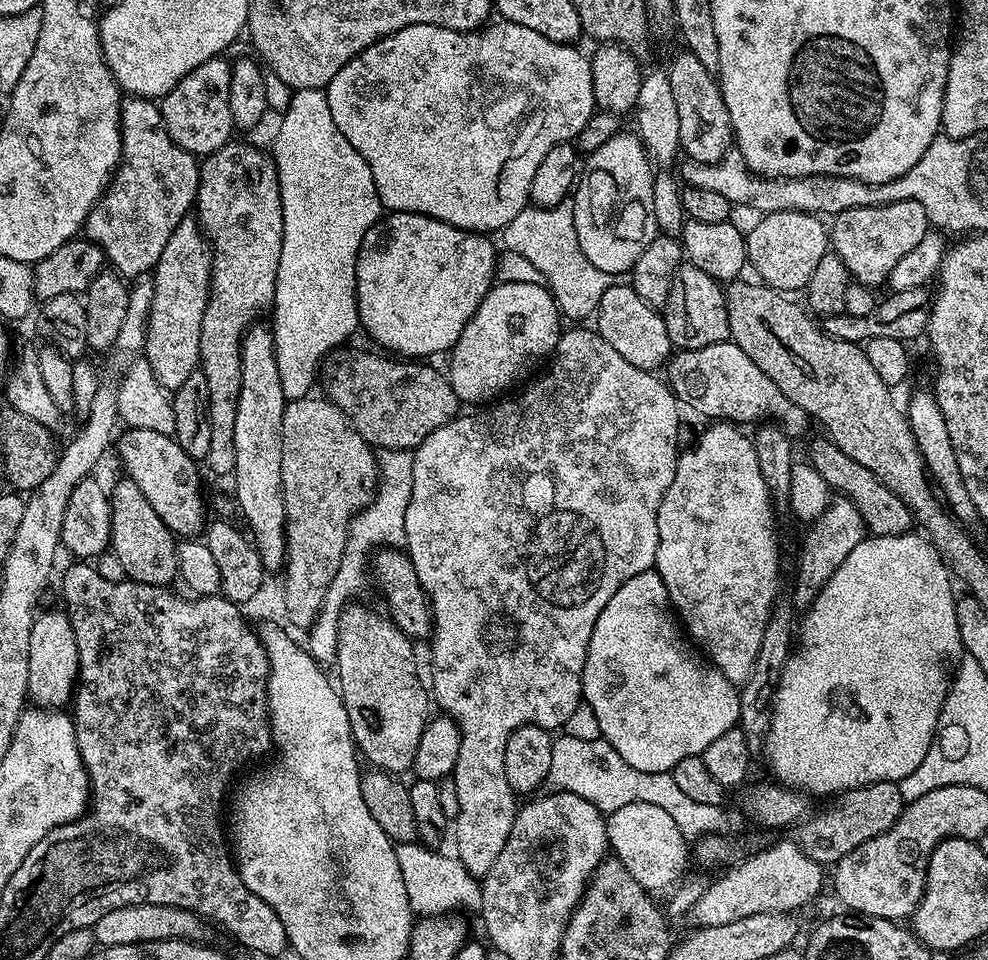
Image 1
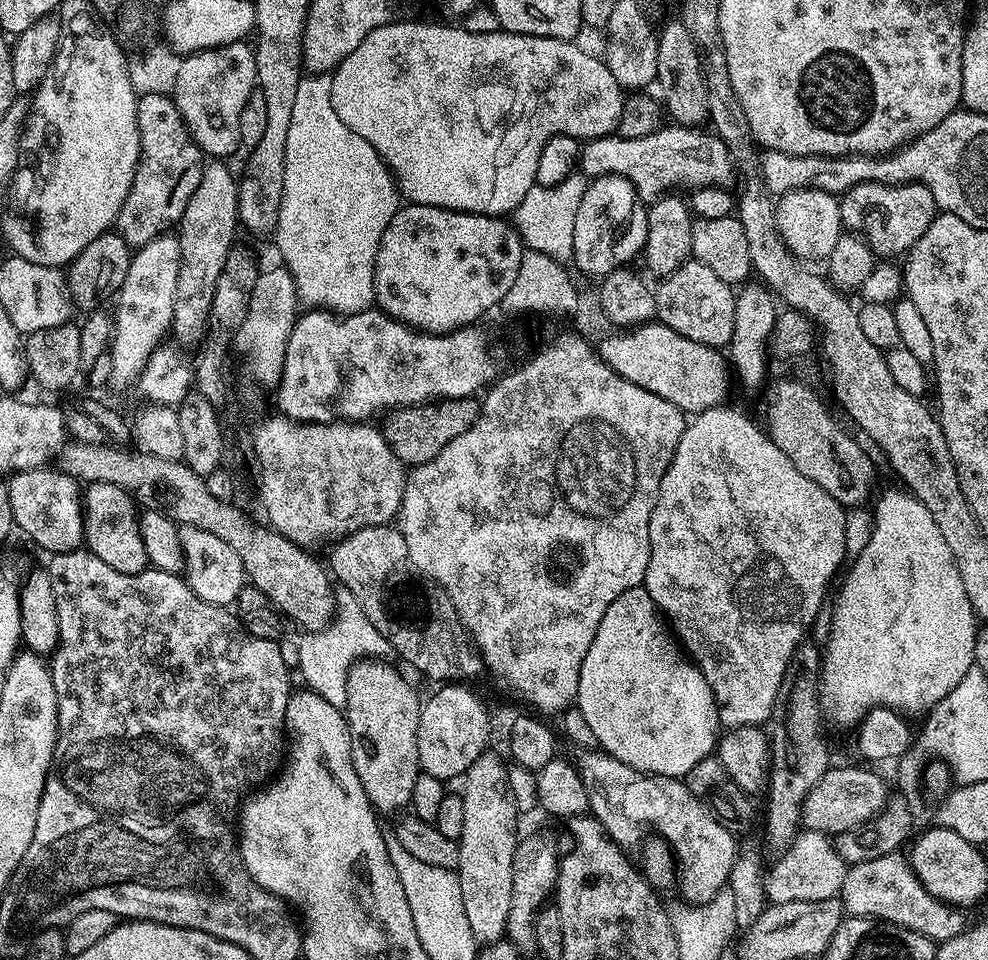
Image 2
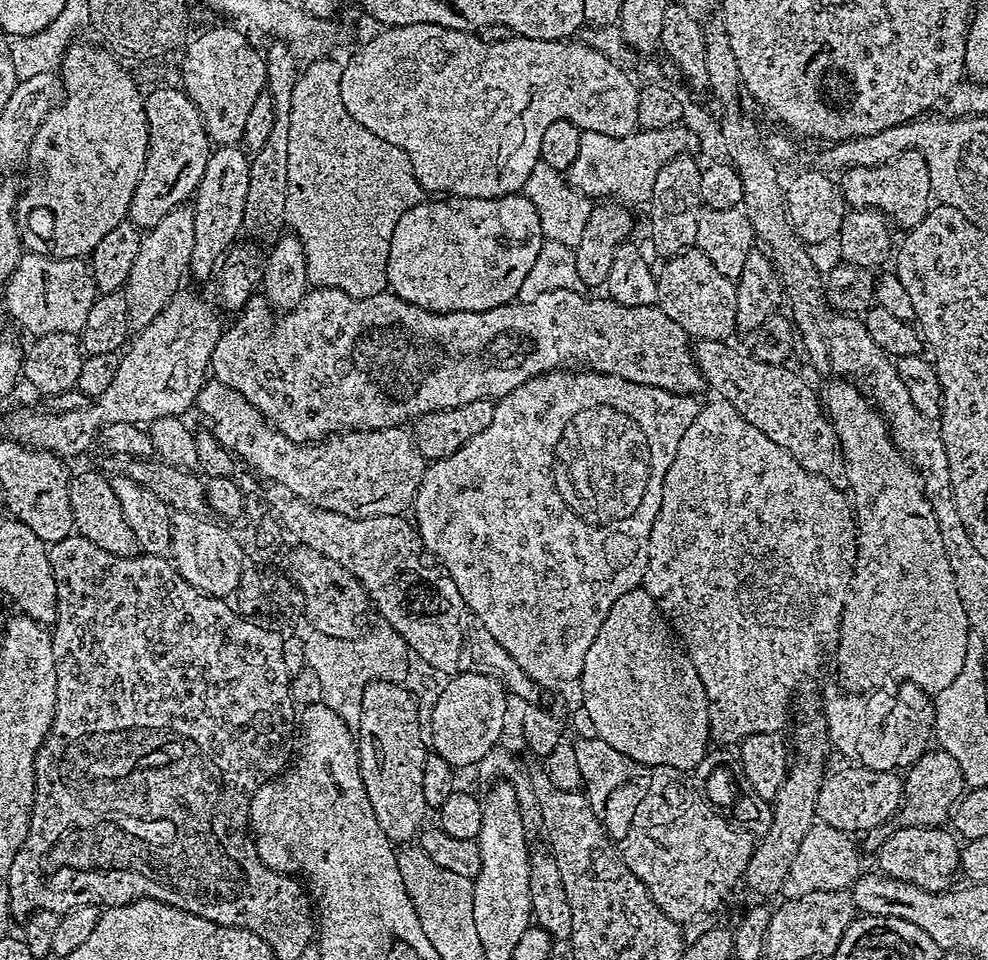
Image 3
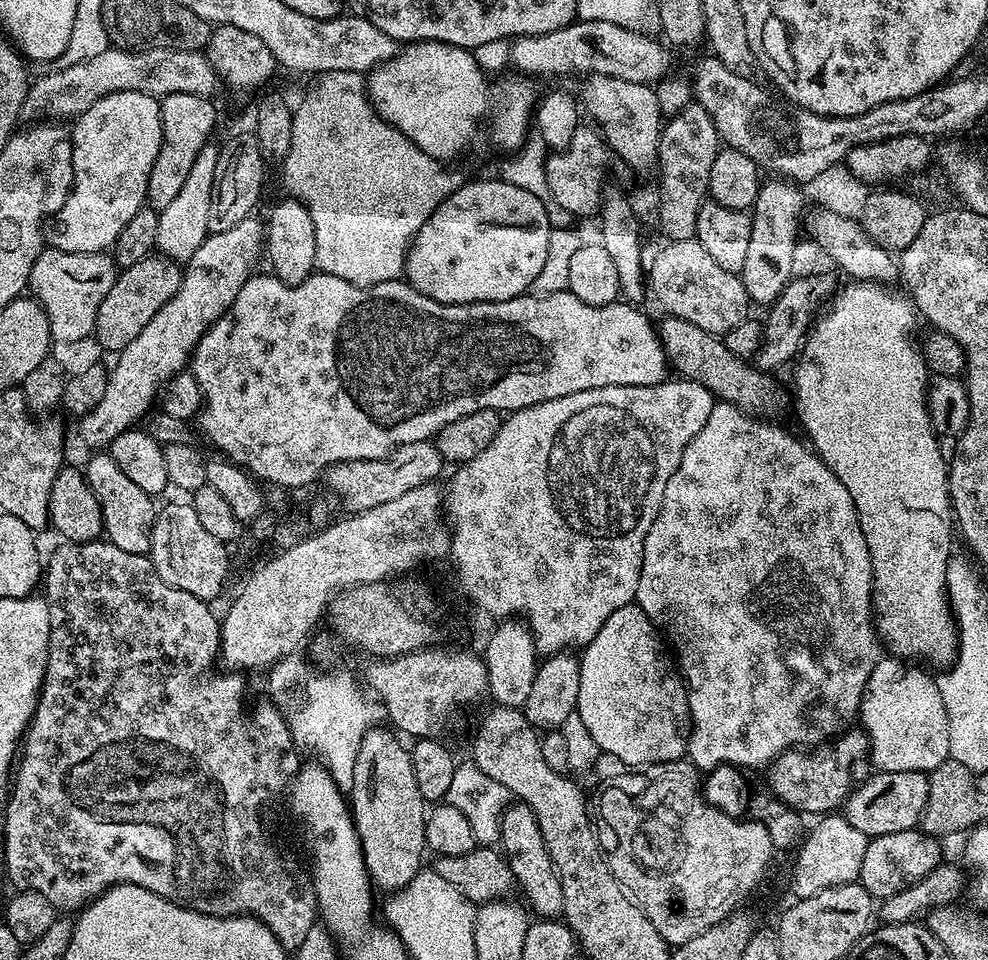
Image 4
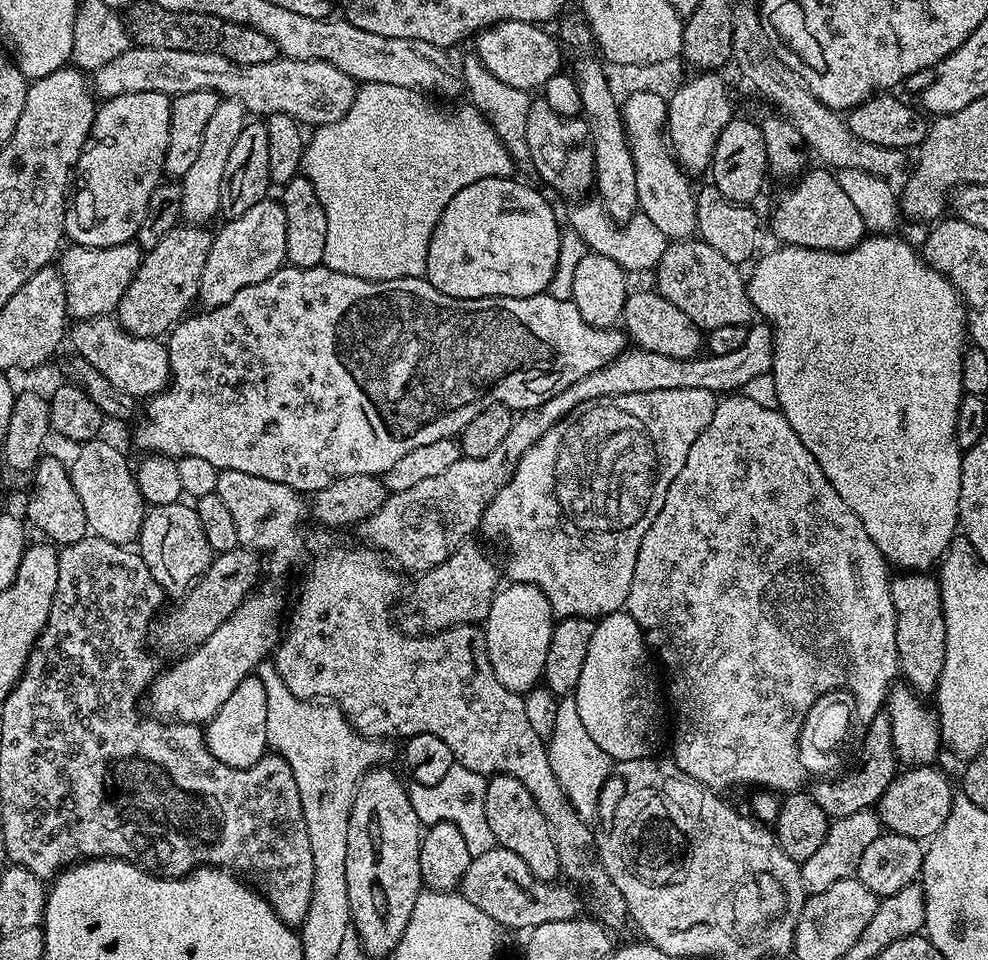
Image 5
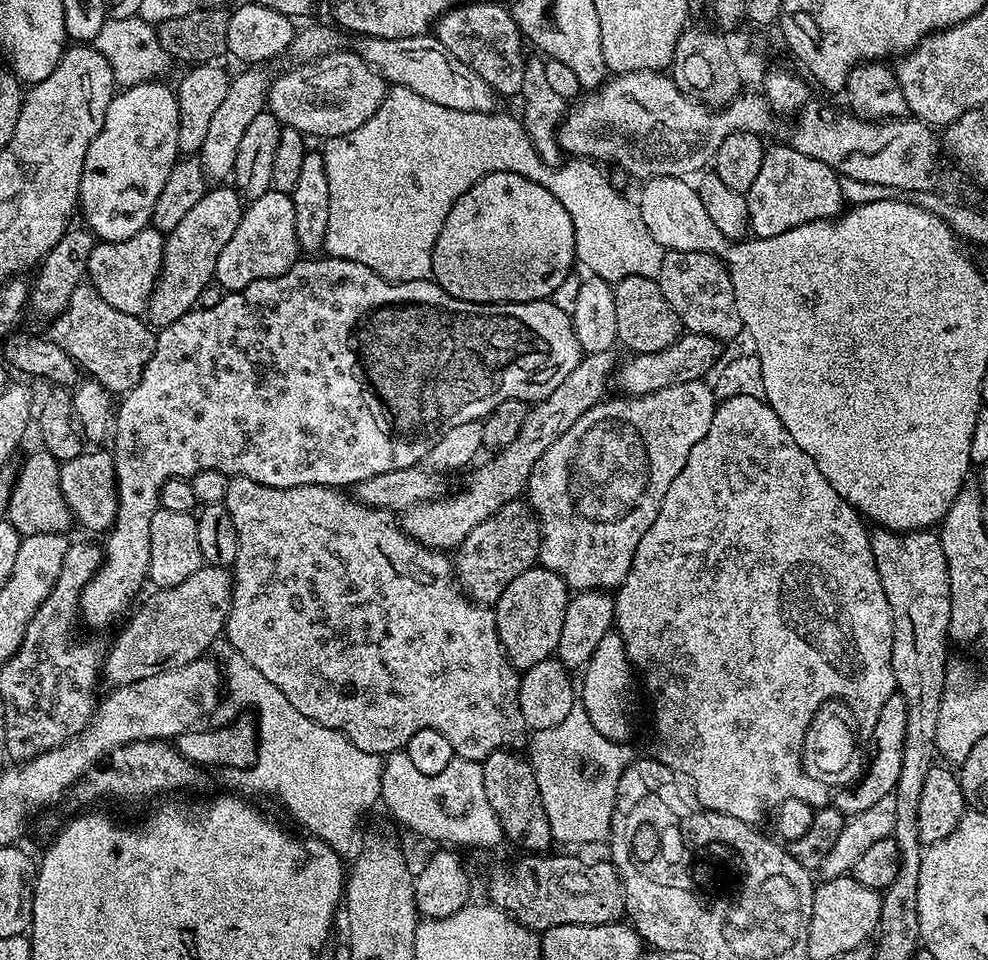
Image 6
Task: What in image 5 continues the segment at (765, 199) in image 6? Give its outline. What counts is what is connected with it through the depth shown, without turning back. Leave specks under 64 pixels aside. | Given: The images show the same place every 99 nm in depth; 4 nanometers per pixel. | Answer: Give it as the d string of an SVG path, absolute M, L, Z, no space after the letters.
M816 166L816 169L805 171L793 183L793 188L788 188L776 200L772 208L772 232L777 236L779 243L793 248L813 248L814 250L826 250L827 252L844 252L847 248L853 248L865 239L866 229L862 215L858 214L857 207L843 190L843 183L836 181L831 171L824 166Z

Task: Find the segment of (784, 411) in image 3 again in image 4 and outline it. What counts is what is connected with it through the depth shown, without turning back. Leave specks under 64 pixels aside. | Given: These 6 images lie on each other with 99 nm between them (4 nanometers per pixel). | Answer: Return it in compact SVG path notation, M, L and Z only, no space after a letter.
M665 315L664 321L659 321L658 335L660 344L664 348L664 352L668 356L669 365L673 369L676 368L681 377L685 380L693 380L702 386L706 386L711 390L713 397L717 401L733 404L736 408L741 408L743 412L749 414L759 414L764 418L772 418L776 412L776 403L780 400L780 388L771 379L769 373L753 366L745 357L730 354L730 350L726 350L723 339L721 337L710 334L706 330L702 330L699 326L694 326L694 322L686 322L686 318L678 318L677 316Z

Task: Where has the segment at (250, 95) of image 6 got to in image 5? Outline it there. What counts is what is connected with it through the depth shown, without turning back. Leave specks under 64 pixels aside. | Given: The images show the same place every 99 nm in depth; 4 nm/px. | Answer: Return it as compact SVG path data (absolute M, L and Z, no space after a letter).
M221 99L218 110L214 110L202 134L202 146L198 158L194 161L194 166L186 170L186 174L178 184L181 190L182 216L187 223L204 226L209 223L207 220L221 215L222 174L226 174L226 161L230 158L230 153L234 151L234 142L238 142L238 134L242 134L245 123L246 113L242 102Z

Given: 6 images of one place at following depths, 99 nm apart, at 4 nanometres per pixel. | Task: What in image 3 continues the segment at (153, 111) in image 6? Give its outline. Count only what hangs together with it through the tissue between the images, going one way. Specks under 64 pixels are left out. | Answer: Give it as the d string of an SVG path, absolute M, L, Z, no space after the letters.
M73 42L64 55L64 61L60 63L58 75L66 89L66 98L61 99L52 112L46 116L42 126L38 126L38 134L34 134L34 142L30 142L26 157L28 189L22 192L22 195L16 201L16 224L20 228L21 245L27 251L37 252L43 256L53 256L59 260L75 260L87 257L92 253L98 242L101 242L102 238L110 233L110 230L114 230L120 223L128 220L128 207L134 198L134 190L142 178L142 170L148 153L148 123L144 109L144 96L142 91L140 92L139 86L132 81L131 74L115 60L117 57L107 47L99 46L100 48L95 48L92 44L80 43Z

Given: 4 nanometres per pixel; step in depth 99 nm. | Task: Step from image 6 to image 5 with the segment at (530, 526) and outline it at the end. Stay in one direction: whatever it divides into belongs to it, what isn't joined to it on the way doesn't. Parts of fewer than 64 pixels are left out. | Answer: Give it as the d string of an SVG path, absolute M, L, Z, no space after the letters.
M472 543L461 544L446 562L415 577L416 585L412 593L409 596L407 593L402 600L403 627L409 633L439 634L447 628L480 626L485 623L490 614L491 602L498 591L500 576L502 580L502 572L496 569L495 562L478 545Z

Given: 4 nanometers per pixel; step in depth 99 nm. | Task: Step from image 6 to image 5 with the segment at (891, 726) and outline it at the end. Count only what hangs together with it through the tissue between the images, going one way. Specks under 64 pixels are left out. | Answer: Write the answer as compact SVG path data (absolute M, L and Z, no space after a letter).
M881 714L867 725L864 736L864 745L860 748L860 757L856 760L852 772L837 775L835 778L817 779L816 785L810 791L811 799L816 801L818 806L832 820L841 820L850 814L869 811L874 805L877 805L886 786L898 775L898 755L896 752L894 738L891 736L891 718L887 714Z

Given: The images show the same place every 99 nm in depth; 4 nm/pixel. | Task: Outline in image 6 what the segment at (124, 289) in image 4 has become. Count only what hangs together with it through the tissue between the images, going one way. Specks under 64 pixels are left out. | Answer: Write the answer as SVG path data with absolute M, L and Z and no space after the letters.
M224 186L209 187L204 196L183 215L182 222L164 236L160 276L156 279L156 288L146 309L147 323L153 329L159 330L170 326L170 322L178 322L178 318L201 303L200 295L207 290L208 283L213 283L218 254L222 254L226 242L230 242L234 230L238 230L238 222L244 216L246 207L235 187L220 187Z

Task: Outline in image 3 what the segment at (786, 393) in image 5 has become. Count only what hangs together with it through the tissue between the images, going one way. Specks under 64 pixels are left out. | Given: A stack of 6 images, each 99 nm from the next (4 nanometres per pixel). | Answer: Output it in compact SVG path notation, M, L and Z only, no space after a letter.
M832 383L836 384L829 386L828 393L823 393L822 404L844 448L848 476L852 478L850 503L856 517L856 570L840 619L840 638L834 649L840 663L839 679L852 690L868 690L883 685L883 680L896 680L913 684L929 694L941 692L962 674L970 629L962 598L958 598L954 570L950 570L950 558L942 546L938 518L934 518L916 469L896 449L883 415L860 397L861 389L855 383Z

